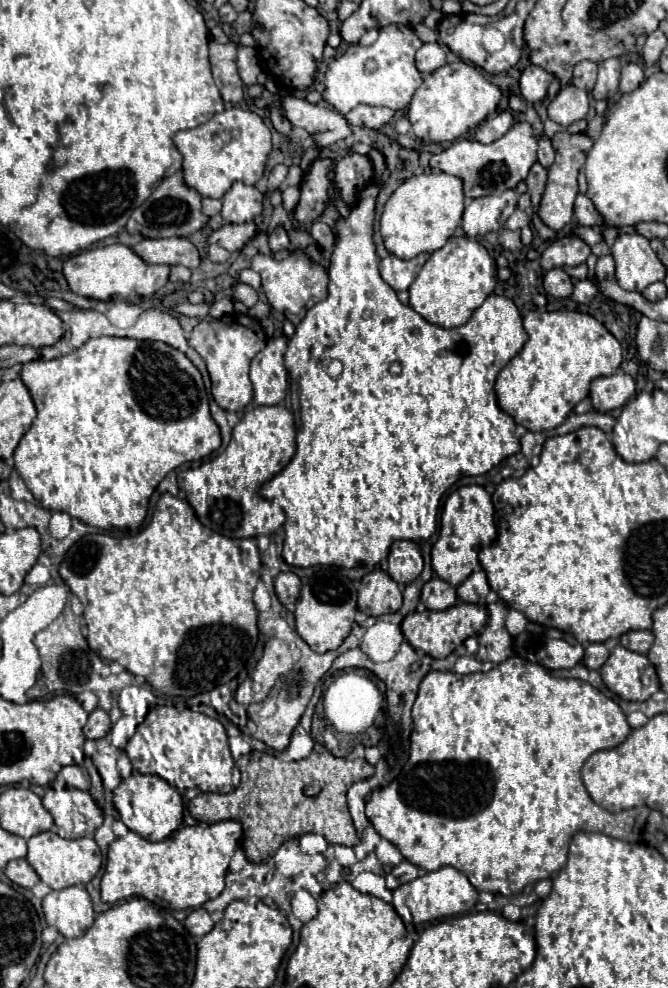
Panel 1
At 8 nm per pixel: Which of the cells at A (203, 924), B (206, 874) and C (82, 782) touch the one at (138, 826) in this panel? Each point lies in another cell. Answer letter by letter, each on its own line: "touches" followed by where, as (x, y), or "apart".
A: apart
B: touches (150, 839)
C: apart

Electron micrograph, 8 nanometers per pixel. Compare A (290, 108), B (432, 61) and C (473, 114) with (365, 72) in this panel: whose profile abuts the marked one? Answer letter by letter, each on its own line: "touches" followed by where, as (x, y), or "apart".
A: touches (334, 108)
B: touches (415, 62)
C: touches (415, 92)

